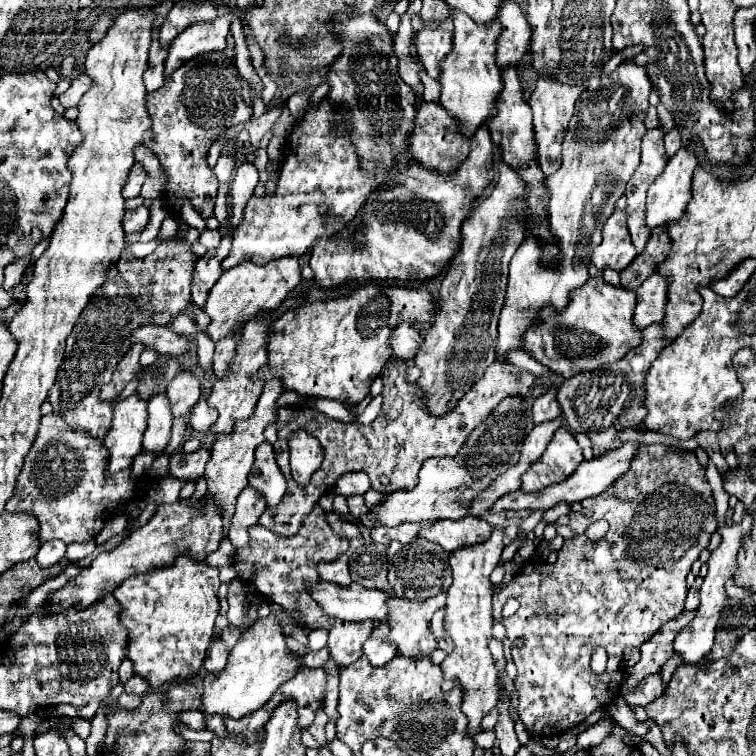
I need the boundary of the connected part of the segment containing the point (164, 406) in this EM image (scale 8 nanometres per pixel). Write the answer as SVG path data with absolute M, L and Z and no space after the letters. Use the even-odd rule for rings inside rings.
M156 394L148 402L148 428L144 432L142 450L148 452L162 452L170 440L170 428L172 428L172 414L166 394Z

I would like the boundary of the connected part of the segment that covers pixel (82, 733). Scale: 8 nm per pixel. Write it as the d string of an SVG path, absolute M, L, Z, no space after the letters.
M76 716L76 718L72 718L72 730L74 730L82 740L86 740L88 734L90 734L90 722Z

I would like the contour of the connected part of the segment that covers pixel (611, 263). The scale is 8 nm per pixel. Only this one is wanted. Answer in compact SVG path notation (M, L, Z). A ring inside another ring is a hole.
M614 210L608 222L604 224L602 236L604 236L602 244L594 248L592 264L598 270L612 268L622 272L636 258L636 250L632 246L632 240L626 228L626 212Z

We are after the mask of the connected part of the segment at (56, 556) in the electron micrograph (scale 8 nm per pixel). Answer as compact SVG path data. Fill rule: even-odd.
M50 540L40 546L36 560L42 562L42 568L46 568L46 566L56 564L60 558L64 558L64 554L66 554L66 544L62 540Z

